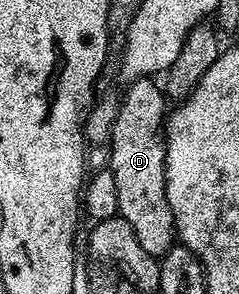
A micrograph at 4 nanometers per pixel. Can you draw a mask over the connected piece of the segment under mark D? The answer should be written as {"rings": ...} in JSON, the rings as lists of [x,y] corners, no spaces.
{"rings":[[[153,77],[129,83],[121,95],[118,115],[111,128],[108,169],[116,180],[118,214],[132,226],[140,247],[161,259],[176,245],[174,217],[166,195],[166,127],[168,99]]]}

